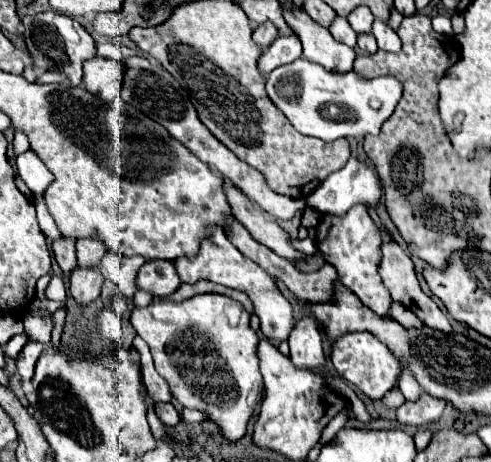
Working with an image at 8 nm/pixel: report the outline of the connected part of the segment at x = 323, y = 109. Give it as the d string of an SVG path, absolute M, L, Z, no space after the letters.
M305 58L275 68L265 80L269 98L285 112L295 130L323 142L379 134L381 124L393 114L403 94L403 84L391 76L361 78L353 70L347 74L331 74L331 70L323 70L323 66Z

